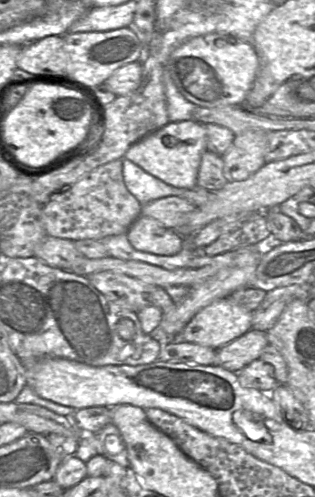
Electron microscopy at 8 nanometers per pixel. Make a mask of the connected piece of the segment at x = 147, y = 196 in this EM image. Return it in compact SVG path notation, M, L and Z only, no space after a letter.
M127 158L122 160L124 184L142 206L168 196L182 197L185 189L166 184Z

